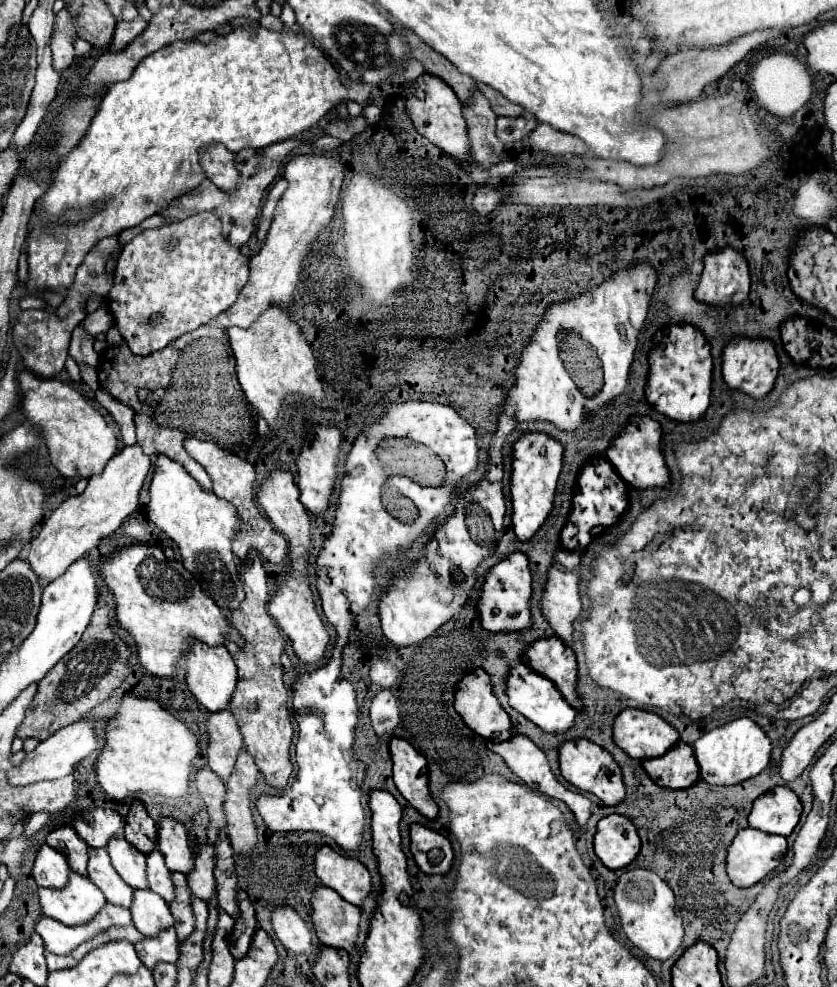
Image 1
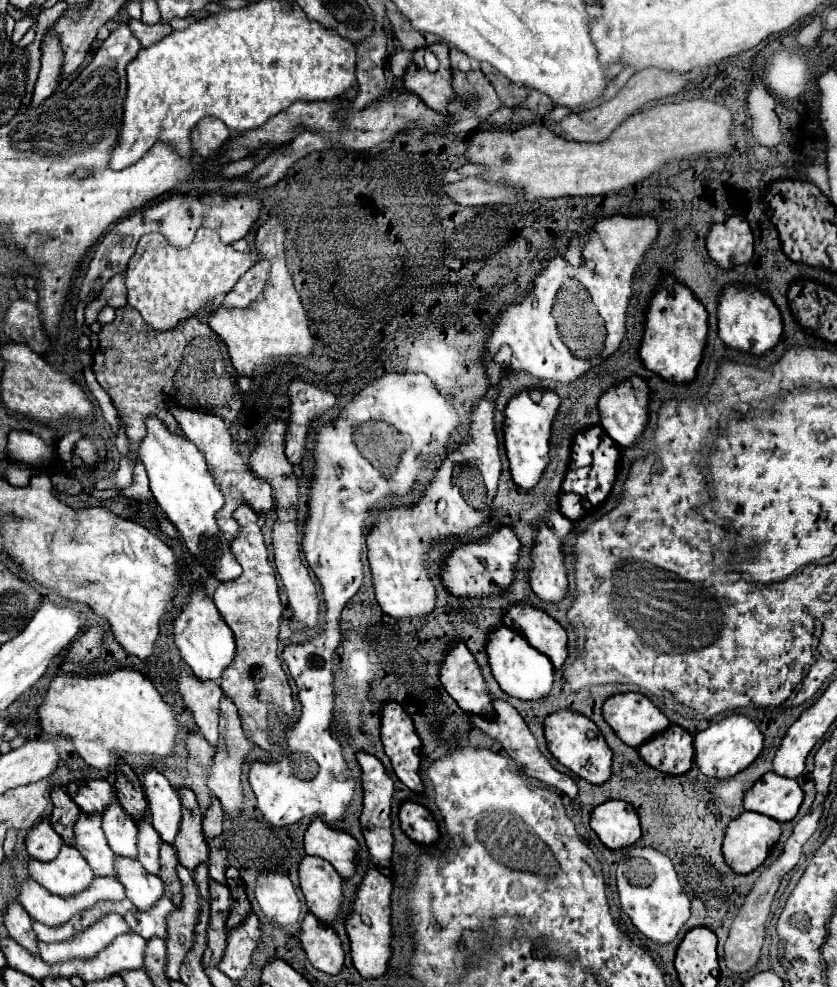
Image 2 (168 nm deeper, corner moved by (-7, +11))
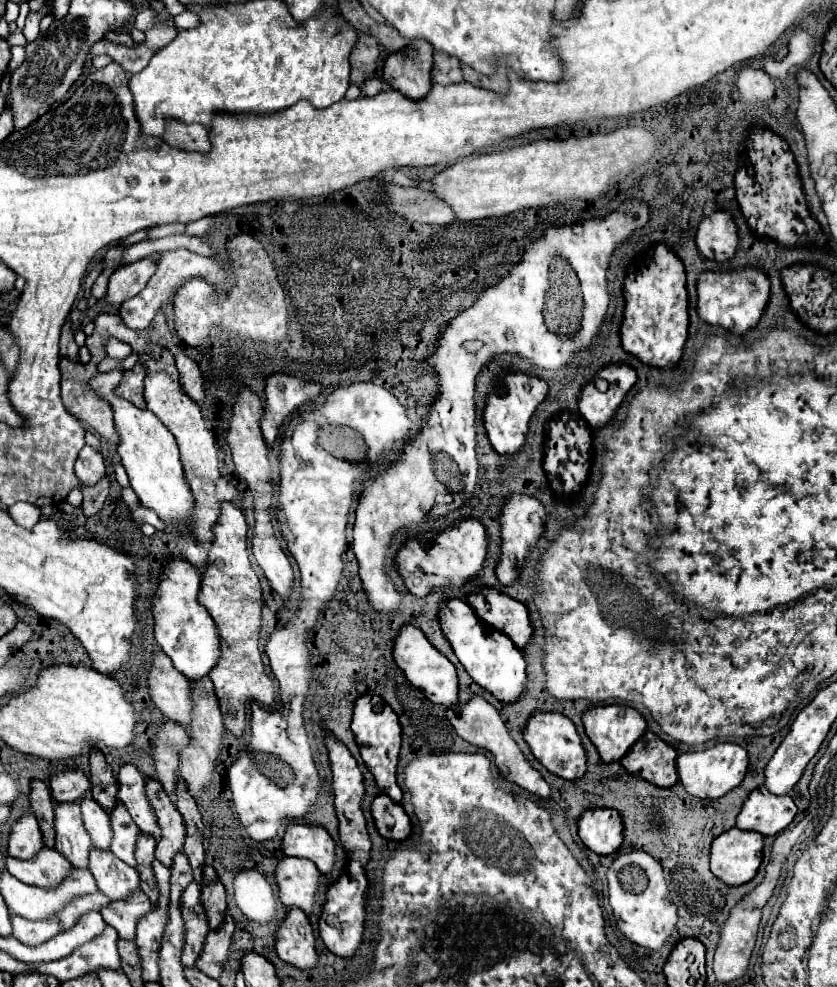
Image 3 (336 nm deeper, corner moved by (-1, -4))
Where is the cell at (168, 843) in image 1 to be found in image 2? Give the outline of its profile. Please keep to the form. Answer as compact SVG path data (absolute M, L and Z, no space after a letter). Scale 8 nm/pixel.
M146 766L142 786L144 786L144 796L148 802L154 830L160 834L164 842L172 844L178 834L178 824L182 820L180 814L182 806L178 794L164 778L164 774L158 772L154 766Z

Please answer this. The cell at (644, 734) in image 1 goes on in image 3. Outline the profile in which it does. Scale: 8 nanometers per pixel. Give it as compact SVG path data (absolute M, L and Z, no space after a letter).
M606 705L584 713L586 735L592 739L606 763L620 761L646 733L646 719L632 707Z

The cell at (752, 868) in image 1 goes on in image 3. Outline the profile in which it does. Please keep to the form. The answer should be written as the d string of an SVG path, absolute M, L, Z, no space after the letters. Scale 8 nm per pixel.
M734 827L722 833L712 843L712 873L726 885L748 883L762 863L762 847L762 835L756 831L742 831Z

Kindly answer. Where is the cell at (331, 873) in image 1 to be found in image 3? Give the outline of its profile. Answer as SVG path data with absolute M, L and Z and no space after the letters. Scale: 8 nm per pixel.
M290 825L286 829L282 849L290 857L310 859L320 873L330 873L336 863L336 843L322 827Z

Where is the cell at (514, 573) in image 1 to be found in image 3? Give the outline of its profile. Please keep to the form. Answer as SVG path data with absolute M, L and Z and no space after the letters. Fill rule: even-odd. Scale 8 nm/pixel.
M468 519L468 521L456 523L444 533L438 533L438 535L426 533L426 535L420 535L420 539L410 539L398 551L396 563L406 581L406 587L416 597L426 597L436 587L452 587L452 589L462 587L466 583L466 577L472 577L482 571L486 563L486 553L488 553L486 527L476 519ZM404 571L410 571L410 573L406 575Z

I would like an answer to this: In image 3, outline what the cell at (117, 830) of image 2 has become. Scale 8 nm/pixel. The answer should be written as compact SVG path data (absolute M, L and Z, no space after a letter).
M84 797L80 801L82 815L84 815L84 827L92 839L92 845L96 849L108 851L112 843L112 825L110 825L110 815L92 799Z

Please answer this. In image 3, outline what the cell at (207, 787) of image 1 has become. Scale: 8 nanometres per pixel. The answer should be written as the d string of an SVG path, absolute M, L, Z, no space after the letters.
M166 721L158 731L158 739L154 741L156 773L172 801L176 801L180 751L186 745L188 745L188 733L174 721Z

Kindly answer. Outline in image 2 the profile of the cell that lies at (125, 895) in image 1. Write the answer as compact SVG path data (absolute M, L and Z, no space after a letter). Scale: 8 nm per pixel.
M80 812L78 824L74 824L74 848L88 860L96 876L114 876L114 852L110 850L100 814Z

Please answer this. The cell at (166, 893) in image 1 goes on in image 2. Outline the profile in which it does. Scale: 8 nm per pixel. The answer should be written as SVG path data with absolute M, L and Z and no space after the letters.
M146 814L142 820L136 822L138 828L138 862L152 874L160 872L158 864L158 850L160 850L160 836L150 824L150 816Z

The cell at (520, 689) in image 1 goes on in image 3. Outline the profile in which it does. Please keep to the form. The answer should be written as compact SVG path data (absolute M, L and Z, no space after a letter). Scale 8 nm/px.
M452 599L446 603L444 611L440 611L440 621L458 661L480 687L490 691L502 703L516 703L524 695L528 685L526 659L522 651L504 633L492 631L492 627L488 627L486 623L480 623L472 607L460 599Z

